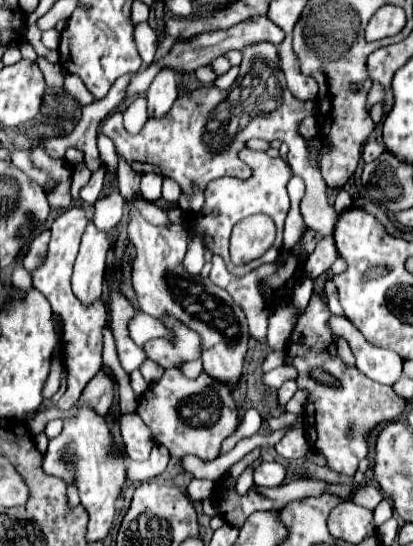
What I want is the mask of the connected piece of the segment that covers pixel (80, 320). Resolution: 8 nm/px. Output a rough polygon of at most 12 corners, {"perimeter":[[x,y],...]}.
{"perimeter":[[79,205],[51,225],[31,275],[63,321],[67,387],[85,387],[101,359],[107,307],[71,293],[89,219]]}

